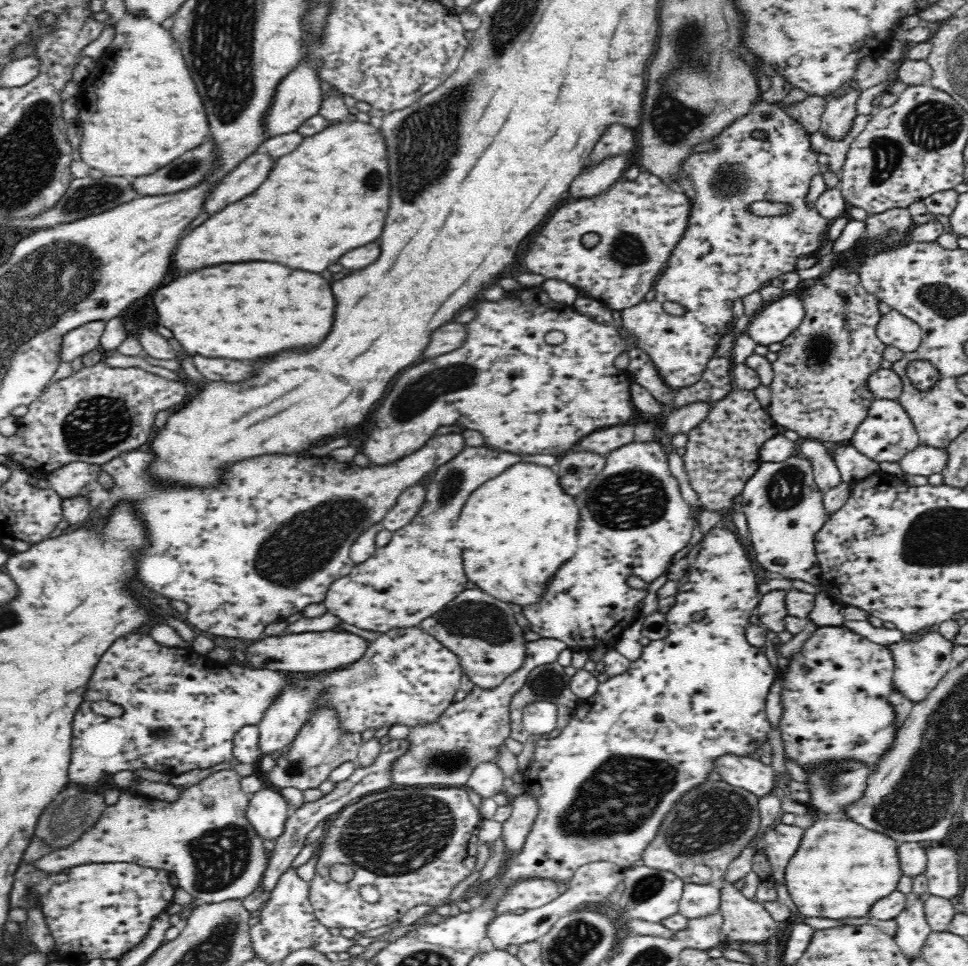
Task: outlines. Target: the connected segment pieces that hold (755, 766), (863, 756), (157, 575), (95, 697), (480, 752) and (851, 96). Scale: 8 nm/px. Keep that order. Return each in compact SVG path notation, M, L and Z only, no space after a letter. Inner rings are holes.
M721 754L713 762L713 770L724 782L749 790L757 798L767 795L774 788L772 767L752 759L748 755Z
M844 625L817 627L802 650L789 661L788 670L782 676L782 715L777 724L784 758L798 764L805 773L814 772L824 764L848 760L867 766L870 773L876 772L878 762L896 742L899 728L896 709L888 701L895 668L895 659L888 645L872 642Z
M449 433L446 435L436 435L420 450L410 454L401 460L390 462L385 465L371 465L370 467L361 467L356 463L342 464L336 462L334 458L330 456L310 456L310 458L296 458L296 456L260 456L256 460L248 460L248 462L242 462L238 466L232 468L232 472L228 474L228 484L218 488L218 490L154 490L154 488L164 488L164 486L152 486L150 484L150 478L147 470L144 470L149 465L148 460L151 460L150 454L146 452L134 452L122 454L117 458L110 460L106 464L88 463L82 461L66 463L62 468L53 470L51 473L46 475L48 482L52 489L56 490L56 493L60 495L62 500L72 499L80 495L88 495L90 497L90 503L92 503L92 510L97 510L100 514L100 520L104 516L108 516L111 506L120 499L126 499L126 501L132 501L134 507L138 509L138 513L146 518L145 525L150 526L150 532L152 532L152 542L154 542L154 548L146 554L142 554L140 562L138 562L138 570L140 570L140 578L144 582L144 586L150 586L154 592L162 594L162 596L168 596L171 600L182 600L189 604L189 611L187 612L187 618L189 622L196 626L204 634L211 637L217 636L228 636L230 638L245 638L246 640L254 640L262 635L264 627L268 626L271 622L276 622L286 619L292 614L303 611L308 604L318 604L324 602L326 594L332 584L339 578L344 578L352 572L355 563L350 558L350 548L355 543L360 534L364 534L364 531L368 531L371 527L382 524L384 518L389 514L390 510L396 506L400 496L410 486L418 485L418 482L422 478L426 478L428 474L436 472L440 466L451 462L458 454L461 454L467 448L466 442L464 441L464 435L461 433ZM100 474L108 474L112 478L112 486L104 487L100 482Z
M144 634L120 638L100 658L94 678L82 686L86 690L84 704L74 718L74 738L68 776L71 783L90 790L116 787L112 777L122 770L152 770L160 774L180 776L196 768L212 768L232 759L234 735L243 726L257 725L282 685L292 675L282 671L254 669L242 664L219 662L191 649L168 648ZM94 702L118 705L123 713L117 717L100 715L92 709Z
M541 638L526 642L525 665L508 676L494 690L473 688L462 701L454 701L438 722L410 728L410 750L392 766L392 781L408 787L464 787L479 762L495 761L497 748L510 737L509 706L512 695L524 686L528 673L535 666L556 662L560 652L568 648L562 640Z
M856 89L847 94L840 93L827 99L826 110L822 115L820 131L828 140L846 140L852 128L856 113L856 100L860 92Z

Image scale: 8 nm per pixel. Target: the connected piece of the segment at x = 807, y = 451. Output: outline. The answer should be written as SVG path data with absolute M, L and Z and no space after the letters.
M807 439L802 444L801 452L806 455L806 460L813 463L815 483L820 492L826 493L828 490L834 490L840 482L843 482L841 472L836 468L836 464L826 452L822 442Z

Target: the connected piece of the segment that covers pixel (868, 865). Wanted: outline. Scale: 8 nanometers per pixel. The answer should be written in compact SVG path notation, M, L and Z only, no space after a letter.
M816 820L786 867L789 896L807 917L862 918L876 900L895 892L903 878L899 843L852 820Z

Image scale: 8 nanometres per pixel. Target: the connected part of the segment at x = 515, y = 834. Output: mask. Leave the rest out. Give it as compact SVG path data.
M527 794L512 797L510 799L512 812L510 818L501 826L501 840L504 843L505 854L516 855L525 843L532 823L538 814L538 805Z

